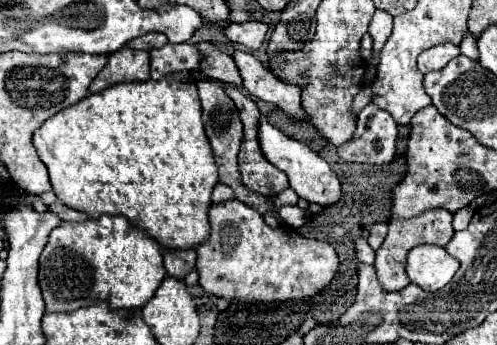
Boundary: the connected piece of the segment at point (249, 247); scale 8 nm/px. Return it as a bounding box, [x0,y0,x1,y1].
[195,200,339,302]

